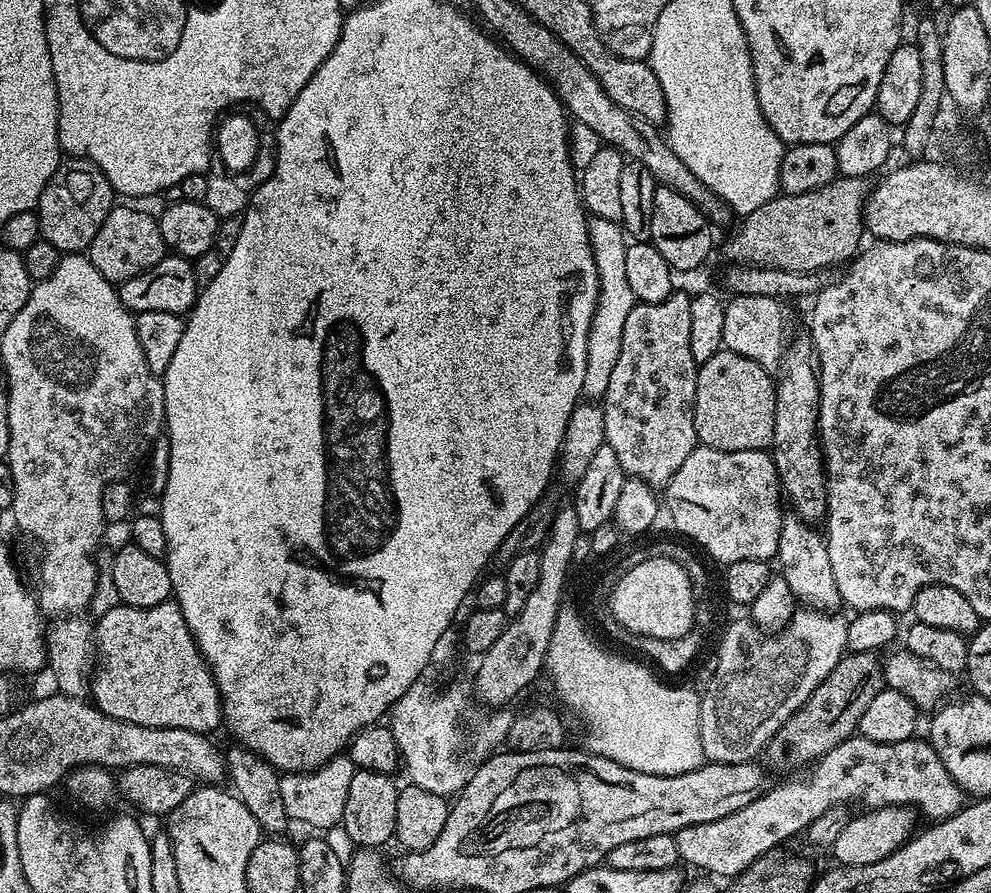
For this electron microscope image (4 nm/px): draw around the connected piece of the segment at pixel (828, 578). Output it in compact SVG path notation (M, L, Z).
M794 514L784 516L784 525L778 538L778 550L775 559L780 560L782 575L786 586L801 605L813 610L836 610L842 601L838 594L838 586L834 582L834 566L830 566L828 542L813 525L805 524Z

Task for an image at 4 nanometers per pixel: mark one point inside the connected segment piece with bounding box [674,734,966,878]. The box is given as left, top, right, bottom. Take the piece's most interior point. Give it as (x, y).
(909, 772)

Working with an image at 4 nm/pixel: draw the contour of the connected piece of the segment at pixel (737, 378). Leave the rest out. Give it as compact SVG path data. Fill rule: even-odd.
M722 350L697 367L694 430L703 447L727 452L767 449L774 438L775 413L776 380L758 362Z

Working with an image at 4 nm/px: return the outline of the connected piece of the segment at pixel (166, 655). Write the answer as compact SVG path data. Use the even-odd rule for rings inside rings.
M174 602L149 608L132 608L129 604L121 603L115 607L102 613L100 621L97 619L94 624L94 639L102 661L90 680L90 696L96 707L110 718L134 722L138 726L162 726L205 734L212 734L216 727L221 727L224 701L220 699L212 670L194 642L180 607Z

